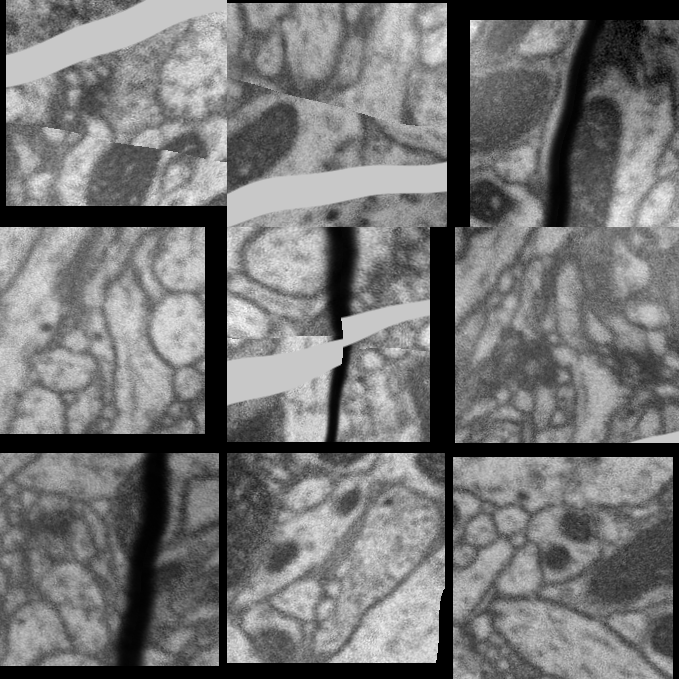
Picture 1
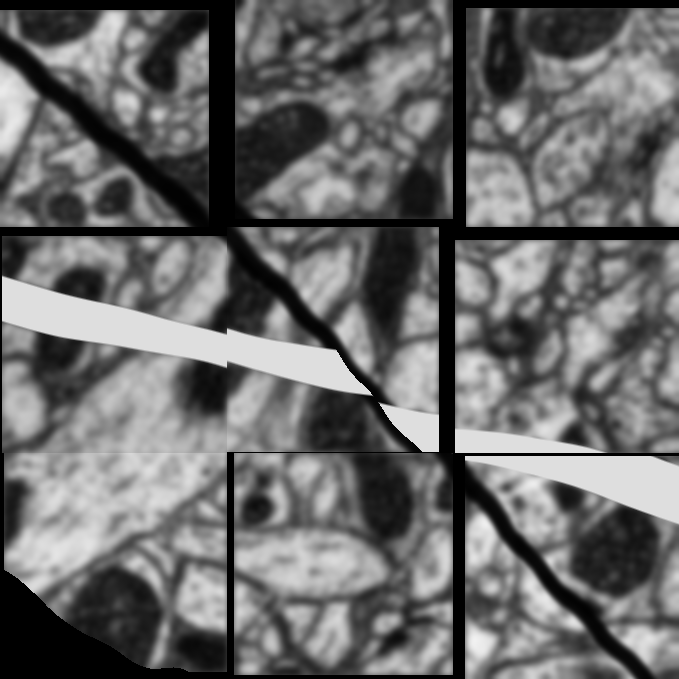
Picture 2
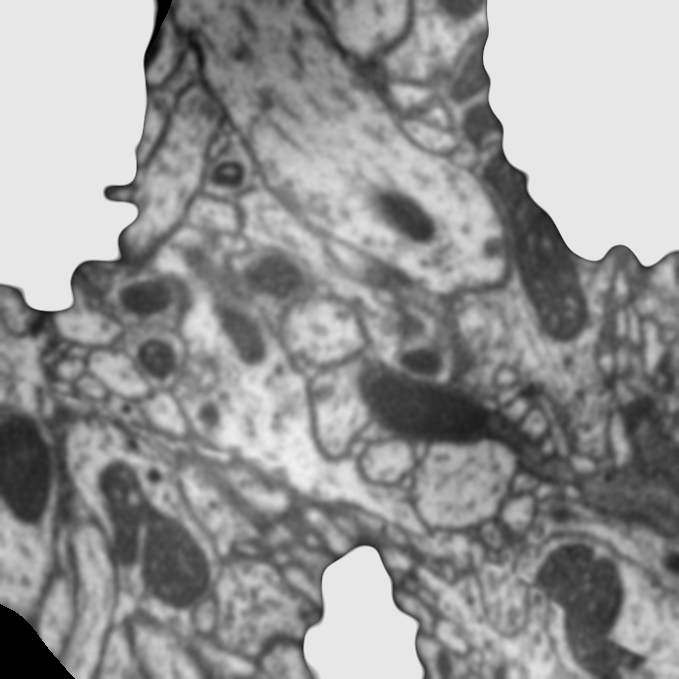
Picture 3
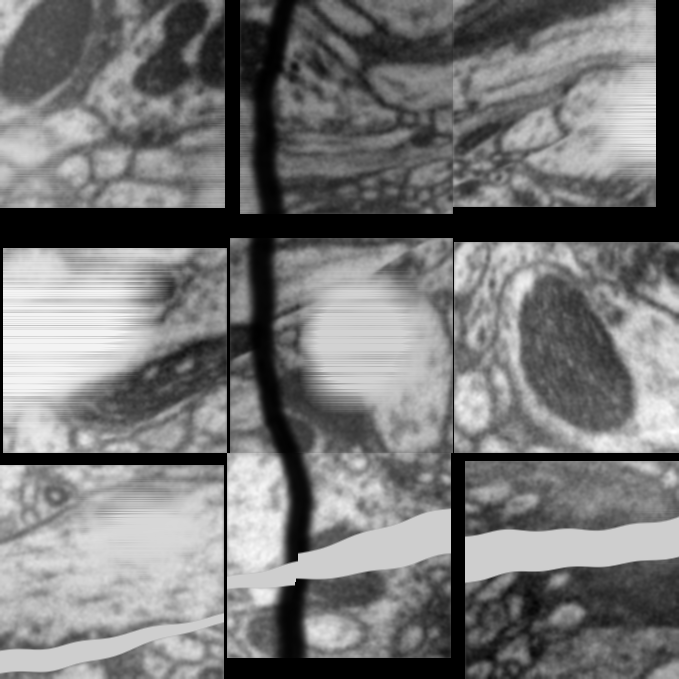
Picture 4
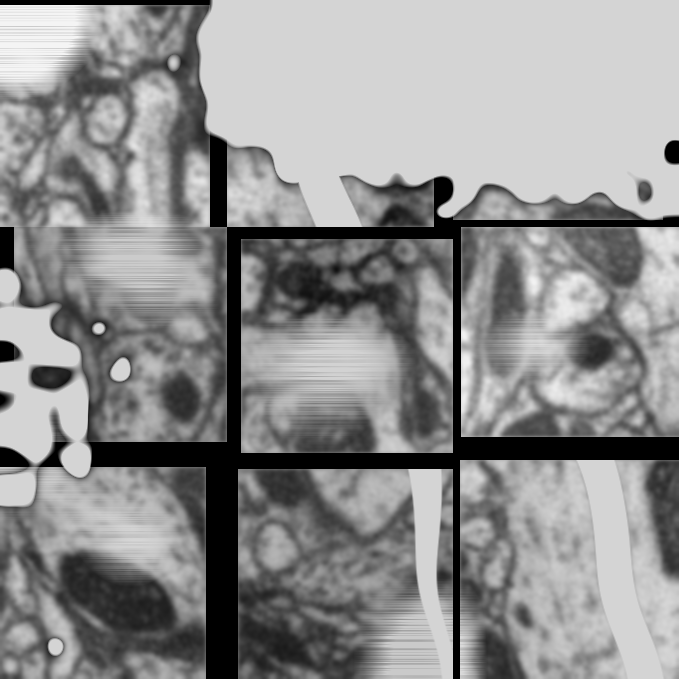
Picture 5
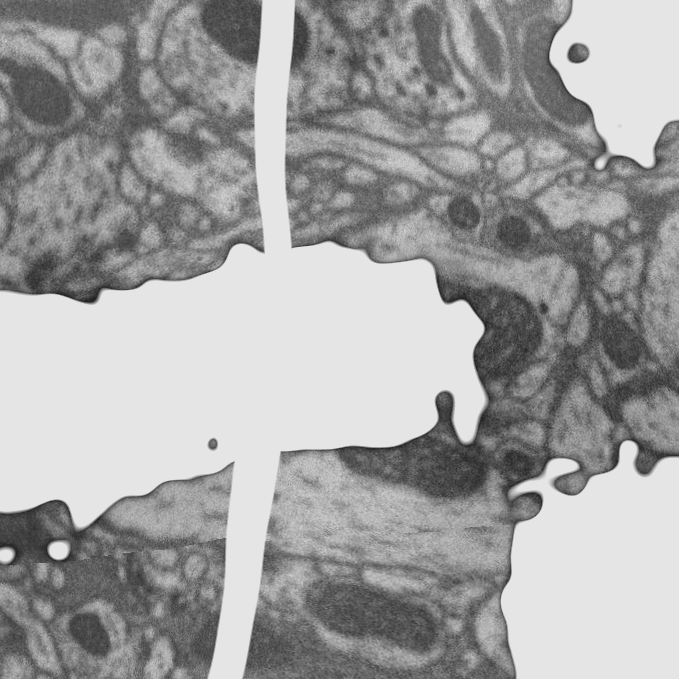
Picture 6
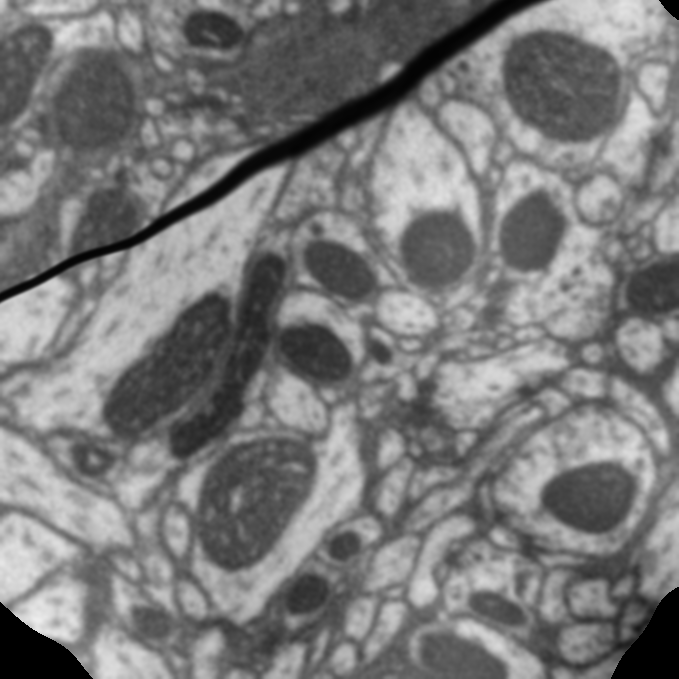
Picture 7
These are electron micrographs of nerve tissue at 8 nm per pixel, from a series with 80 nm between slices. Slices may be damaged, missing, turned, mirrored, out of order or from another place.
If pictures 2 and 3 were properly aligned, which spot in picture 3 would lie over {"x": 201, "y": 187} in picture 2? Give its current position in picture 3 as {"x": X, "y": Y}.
{"x": 527, "y": 228}

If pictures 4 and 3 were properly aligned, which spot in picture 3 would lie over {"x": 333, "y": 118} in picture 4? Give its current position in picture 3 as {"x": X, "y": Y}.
{"x": 290, "y": 606}

